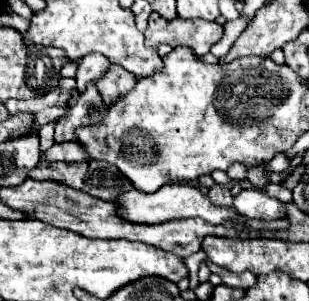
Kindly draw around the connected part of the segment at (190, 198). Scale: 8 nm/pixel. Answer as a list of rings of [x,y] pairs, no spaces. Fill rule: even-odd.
[[[170,183],[168,187],[160,187],[160,191],[152,193],[152,195],[144,195],[142,191],[128,191],[124,195],[120,195],[118,199],[118,205],[120,205],[120,215],[124,219],[130,219],[134,223],[162,223],[162,221],[170,221],[170,219],[188,219],[188,217],[200,217],[208,223],[214,223],[214,225],[222,225],[226,221],[232,221],[236,219],[240,213],[230,205],[230,207],[224,207],[224,205],[214,205],[208,195],[204,195],[198,187],[192,187],[192,185],[184,185],[184,183]]]

